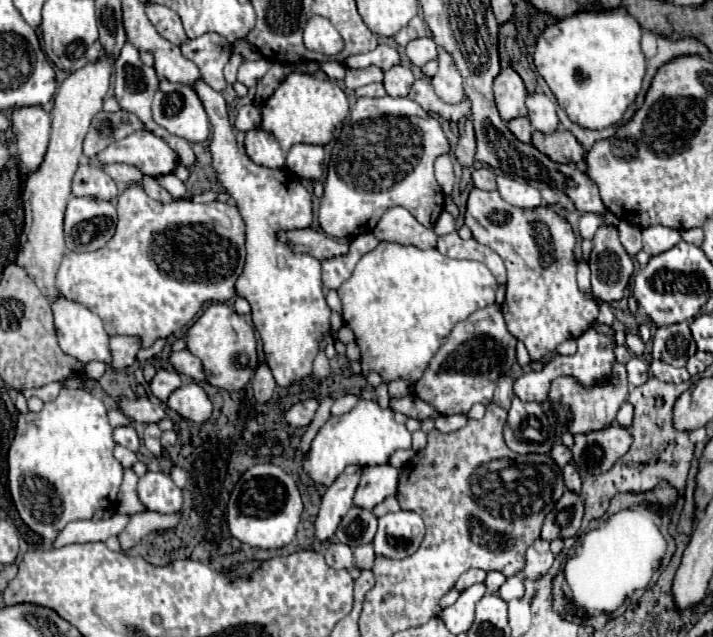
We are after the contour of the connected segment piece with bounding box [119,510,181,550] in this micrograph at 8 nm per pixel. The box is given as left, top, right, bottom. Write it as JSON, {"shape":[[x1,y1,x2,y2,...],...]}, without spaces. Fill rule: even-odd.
{"shape":[[139,512,139,514,131,514,131,522,127,522,123,534,119,534,119,542,123,550,133,548,143,536,147,536,149,532,153,532,155,528,175,528,181,522,181,512,173,512,173,514,159,514,159,512]]}

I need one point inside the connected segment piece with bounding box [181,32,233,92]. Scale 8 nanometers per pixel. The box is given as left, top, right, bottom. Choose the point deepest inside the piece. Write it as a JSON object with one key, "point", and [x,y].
{"point":[210,52]}

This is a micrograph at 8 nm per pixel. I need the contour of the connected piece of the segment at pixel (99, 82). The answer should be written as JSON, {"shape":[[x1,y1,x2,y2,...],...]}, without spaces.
{"shape":[[101,56,95,64,87,64,81,70,73,72,59,86,55,96,55,106,51,110,53,126,51,140,39,170,31,172,23,190,23,208,25,208,25,228,21,236,21,246,17,252,17,264,35,280,39,290,53,300,59,290,55,286,55,272,65,254,63,240,63,214,71,196,71,180,79,166,81,142,87,134,87,128,97,112,101,112,103,96,109,90,109,74,113,70,111,56]]}

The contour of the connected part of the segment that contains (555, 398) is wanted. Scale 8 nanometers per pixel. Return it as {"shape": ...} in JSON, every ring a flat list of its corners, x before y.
{"shape":[[613,362,613,372,605,378,597,380,591,386,583,386,581,382,575,382,571,376,555,378,551,382,551,390,547,396,547,402,543,402,543,412,547,414,551,426,557,432,571,432,571,434,583,434,591,430,601,430,609,426,615,420,615,414,619,406,623,404,627,396,627,372,621,362]]}

